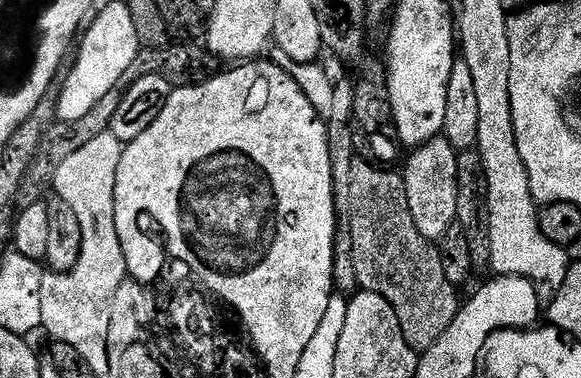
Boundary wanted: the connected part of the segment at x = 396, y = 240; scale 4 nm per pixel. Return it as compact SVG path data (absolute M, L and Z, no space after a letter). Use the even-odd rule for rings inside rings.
M357 158L351 167L348 191L343 196L343 202L351 206L351 220L349 230L351 232L351 258L353 270L364 291L379 293L387 298L389 304L399 318L400 329L407 339L407 344L414 352L424 354L451 326L451 322L457 317L459 300L456 300L458 289L447 282L443 274L443 262L441 253L436 243L424 240L415 226L415 220L411 217L410 203L407 202L407 190L405 177L402 173L391 172L389 168L371 166Z

